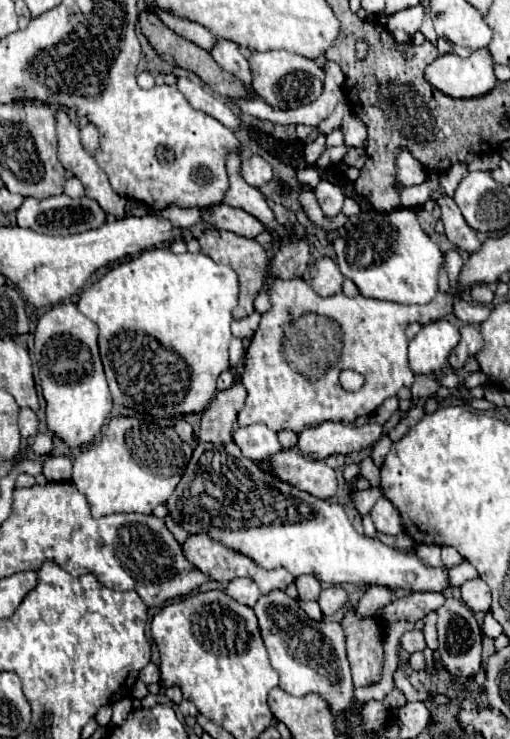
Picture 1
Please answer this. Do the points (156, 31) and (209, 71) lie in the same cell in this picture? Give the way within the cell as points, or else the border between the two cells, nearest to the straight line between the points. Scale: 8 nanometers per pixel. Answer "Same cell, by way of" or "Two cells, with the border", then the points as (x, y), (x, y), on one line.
Same cell, by way of (181, 53)

